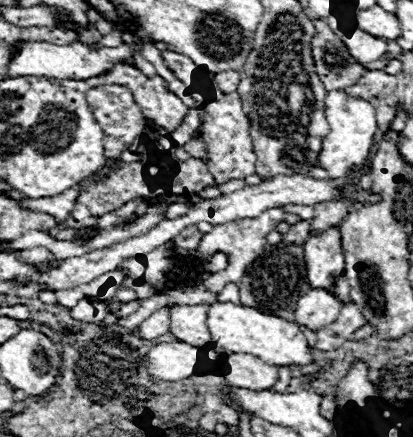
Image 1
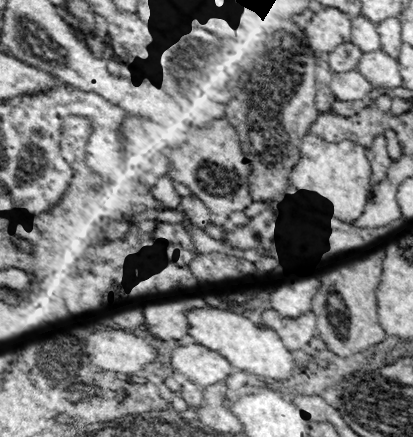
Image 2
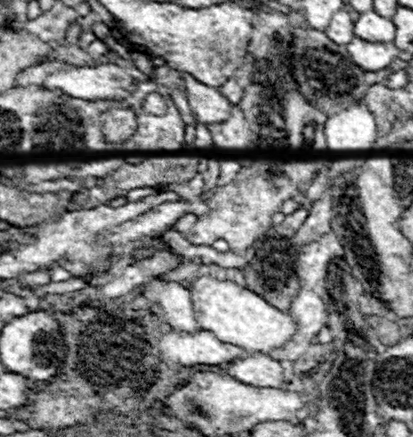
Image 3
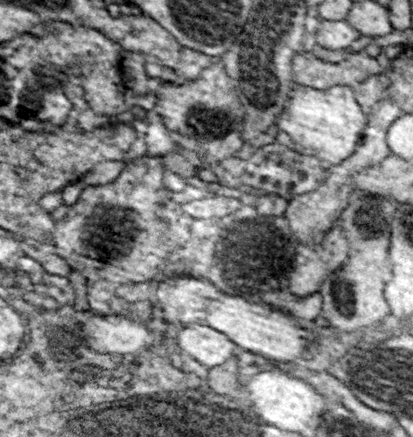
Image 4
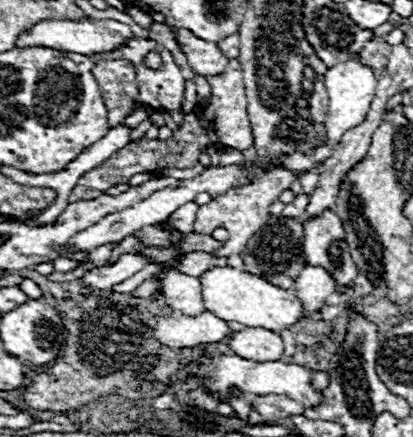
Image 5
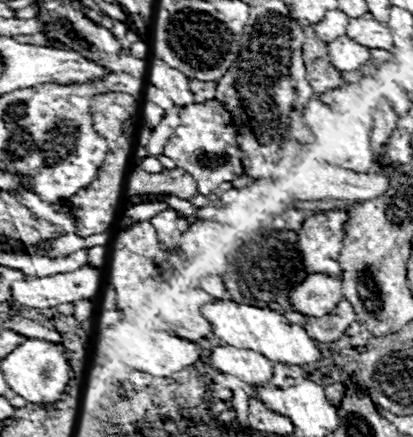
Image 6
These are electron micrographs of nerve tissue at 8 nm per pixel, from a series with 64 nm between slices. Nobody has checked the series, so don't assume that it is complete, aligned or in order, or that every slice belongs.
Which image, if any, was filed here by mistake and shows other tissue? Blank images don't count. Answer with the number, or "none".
none

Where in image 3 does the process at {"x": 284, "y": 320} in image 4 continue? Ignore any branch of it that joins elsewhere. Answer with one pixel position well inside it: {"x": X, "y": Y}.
{"x": 236, "y": 316}

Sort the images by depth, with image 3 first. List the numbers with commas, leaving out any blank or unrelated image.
3, 5, 1, 6, 2, 4

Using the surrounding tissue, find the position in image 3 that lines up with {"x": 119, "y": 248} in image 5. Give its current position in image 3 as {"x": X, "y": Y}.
{"x": 118, "y": 259}

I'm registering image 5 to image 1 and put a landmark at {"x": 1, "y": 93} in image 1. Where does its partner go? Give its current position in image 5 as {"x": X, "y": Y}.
{"x": 0, "y": 66}

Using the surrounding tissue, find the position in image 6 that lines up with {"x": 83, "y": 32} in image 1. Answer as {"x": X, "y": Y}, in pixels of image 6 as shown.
{"x": 93, "y": 40}

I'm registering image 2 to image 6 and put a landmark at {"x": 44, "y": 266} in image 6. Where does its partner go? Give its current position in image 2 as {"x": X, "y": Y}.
{"x": 5, "y": 295}

